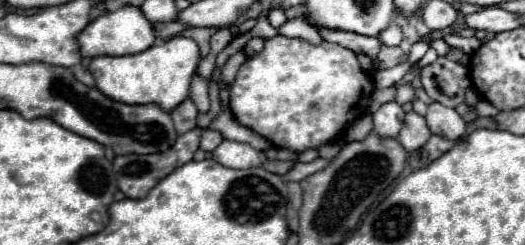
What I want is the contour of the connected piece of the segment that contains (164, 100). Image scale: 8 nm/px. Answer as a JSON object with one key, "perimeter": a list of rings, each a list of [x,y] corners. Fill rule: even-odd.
{"perimeter":[[[174,36],[164,44],[156,44],[140,54],[132,56],[98,56],[90,62],[90,72],[96,80],[96,88],[124,104],[156,104],[164,112],[172,112],[190,96],[190,82],[200,62],[198,46],[192,38]]]}

